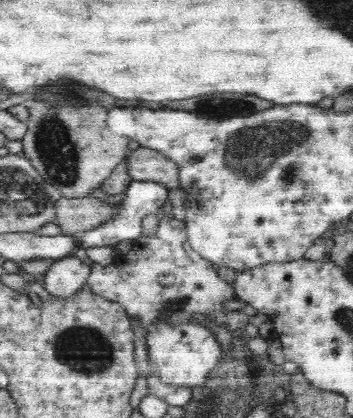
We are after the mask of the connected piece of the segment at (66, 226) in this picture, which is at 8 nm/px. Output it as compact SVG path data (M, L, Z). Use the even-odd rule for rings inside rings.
M92 196L83 198L63 198L55 202L55 220L61 234L82 234L97 228L99 224L113 218L117 212L117 204L103 203Z

